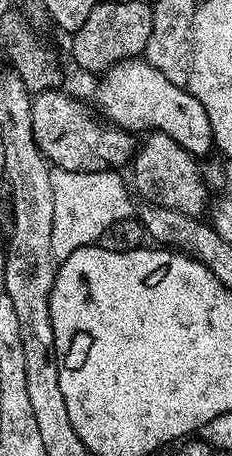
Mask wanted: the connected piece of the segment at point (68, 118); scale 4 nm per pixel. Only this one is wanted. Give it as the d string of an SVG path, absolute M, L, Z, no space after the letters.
M65 89L36 92L32 101L31 125L37 147L56 170L99 173L117 171L132 164L139 146L138 136L120 126L104 127L103 124L96 123L89 116L88 109L79 100L72 99Z

